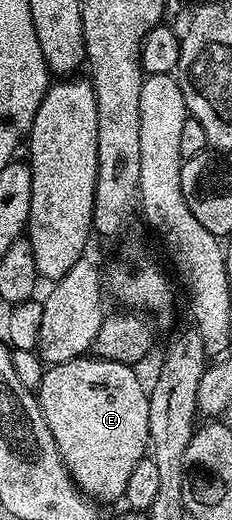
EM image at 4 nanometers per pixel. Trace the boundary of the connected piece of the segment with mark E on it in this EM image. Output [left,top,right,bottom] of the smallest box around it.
[38,355,150,502]

